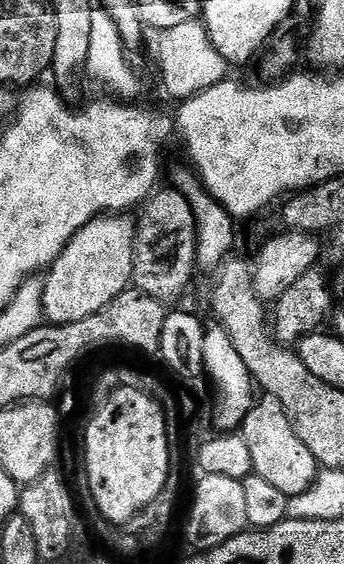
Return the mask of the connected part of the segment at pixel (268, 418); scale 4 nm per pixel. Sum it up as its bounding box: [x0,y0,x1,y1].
[242,394,318,498]

